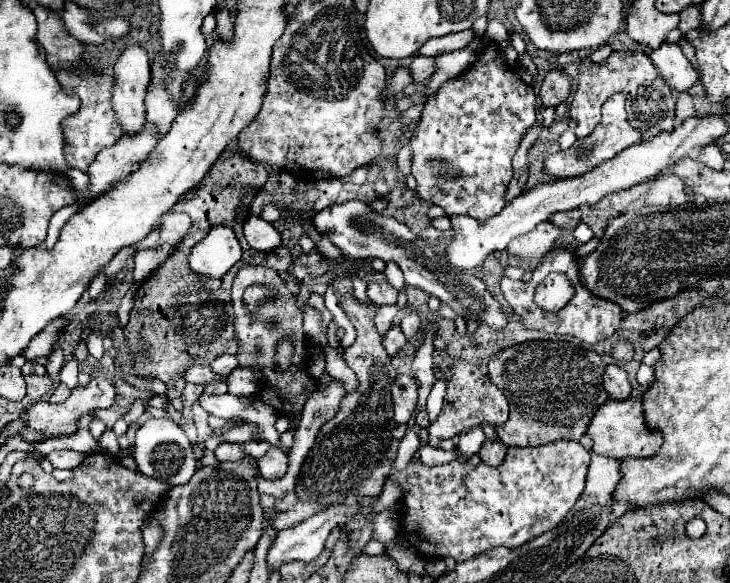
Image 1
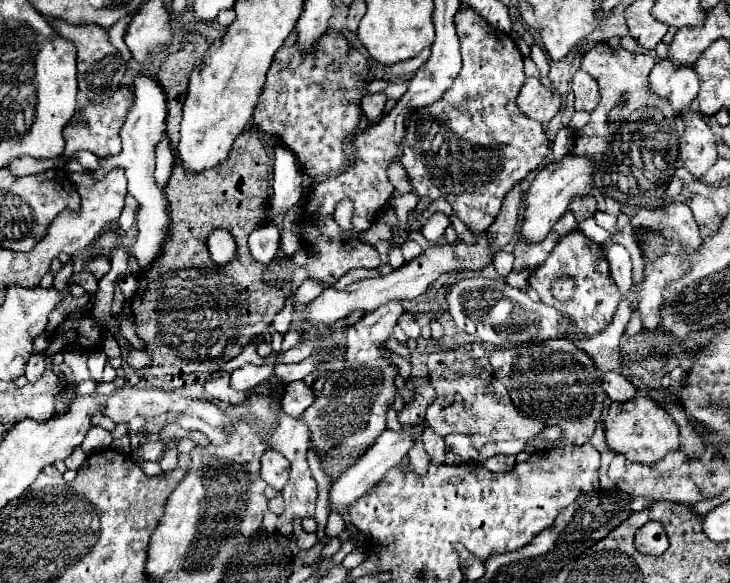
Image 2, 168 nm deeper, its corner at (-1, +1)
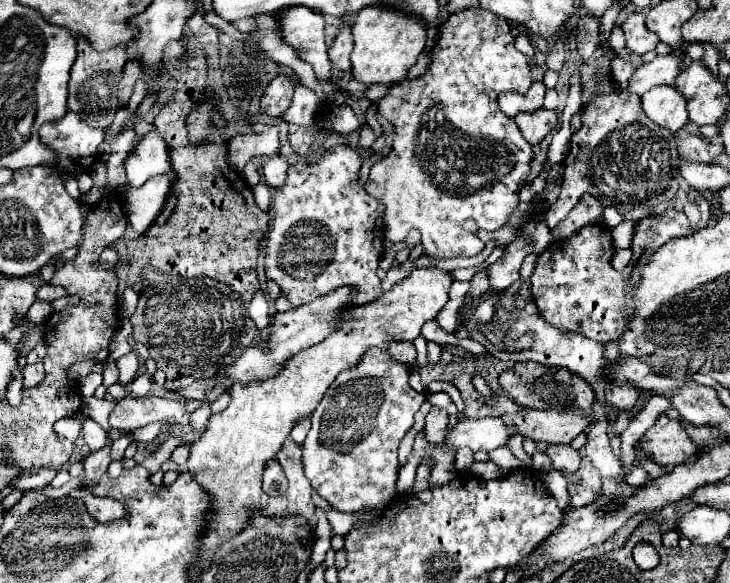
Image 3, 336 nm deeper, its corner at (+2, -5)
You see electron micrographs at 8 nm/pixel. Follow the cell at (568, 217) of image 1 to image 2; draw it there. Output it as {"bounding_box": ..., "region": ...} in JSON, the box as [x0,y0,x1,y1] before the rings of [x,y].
{"bounding_box":[569,195,597,223],"region":[[[591,195],[575,197],[575,199],[571,201],[569,209],[573,211],[573,215],[575,215],[577,223],[581,223],[581,221],[585,221],[585,219],[593,217],[593,213],[597,211],[597,201],[595,201],[595,197],[591,197]]]}

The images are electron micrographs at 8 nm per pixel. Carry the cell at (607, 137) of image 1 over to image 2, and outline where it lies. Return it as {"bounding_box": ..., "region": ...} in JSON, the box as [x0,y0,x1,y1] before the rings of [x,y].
{"bounding_box":[519,155,605,243],"region":[[[567,155],[561,161],[549,163],[547,167],[539,169],[525,195],[525,213],[523,213],[523,223],[519,229],[521,237],[527,239],[529,243],[537,243],[539,239],[545,239],[545,235],[551,231],[551,227],[557,223],[557,219],[567,211],[571,199],[575,199],[577,195],[595,195],[595,199],[598,201],[597,209],[605,211],[605,196],[597,193],[597,189],[591,187],[591,175],[593,175],[591,159],[575,157],[575,155]]]}

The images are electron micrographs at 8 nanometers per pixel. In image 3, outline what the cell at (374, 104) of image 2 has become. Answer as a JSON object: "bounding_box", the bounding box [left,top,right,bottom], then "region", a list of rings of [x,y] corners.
{"bounding_box":[360,125,376,149],"region":[[[362,125],[360,127],[360,149],[370,149],[374,139],[376,139],[376,135],[374,135],[372,127],[370,125]]]}

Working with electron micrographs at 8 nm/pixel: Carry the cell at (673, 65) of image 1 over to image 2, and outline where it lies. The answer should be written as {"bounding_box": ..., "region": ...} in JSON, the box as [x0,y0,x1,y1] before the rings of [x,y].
{"bounding_box":[649,59,699,117],"region":[[[661,59],[655,63],[649,75],[649,87],[655,95],[665,97],[673,113],[679,117],[689,111],[691,101],[699,95],[699,79],[691,67],[675,69],[669,59]]]}

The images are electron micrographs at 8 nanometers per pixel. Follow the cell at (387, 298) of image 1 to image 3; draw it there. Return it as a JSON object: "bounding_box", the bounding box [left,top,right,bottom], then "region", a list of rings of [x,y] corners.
{"bounding_box":[302,349,426,511],"region":[[[382,349],[366,351],[356,367],[342,371],[314,409],[312,427],[302,443],[304,473],[316,493],[338,511],[366,511],[370,507],[388,505],[396,497],[394,483],[398,479],[398,445],[412,429],[414,413],[424,401],[426,397],[408,385],[408,369]]]}

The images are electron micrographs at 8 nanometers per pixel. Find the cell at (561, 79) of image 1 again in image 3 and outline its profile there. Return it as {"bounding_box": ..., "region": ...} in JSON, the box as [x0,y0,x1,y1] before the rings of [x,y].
{"bounding_box":[514,109,558,145],"region":[[[536,109],[536,111],[524,111],[524,113],[518,113],[514,117],[518,129],[522,131],[524,139],[530,143],[530,145],[536,145],[540,143],[558,123],[558,117],[556,117],[556,111],[552,109]]]}

